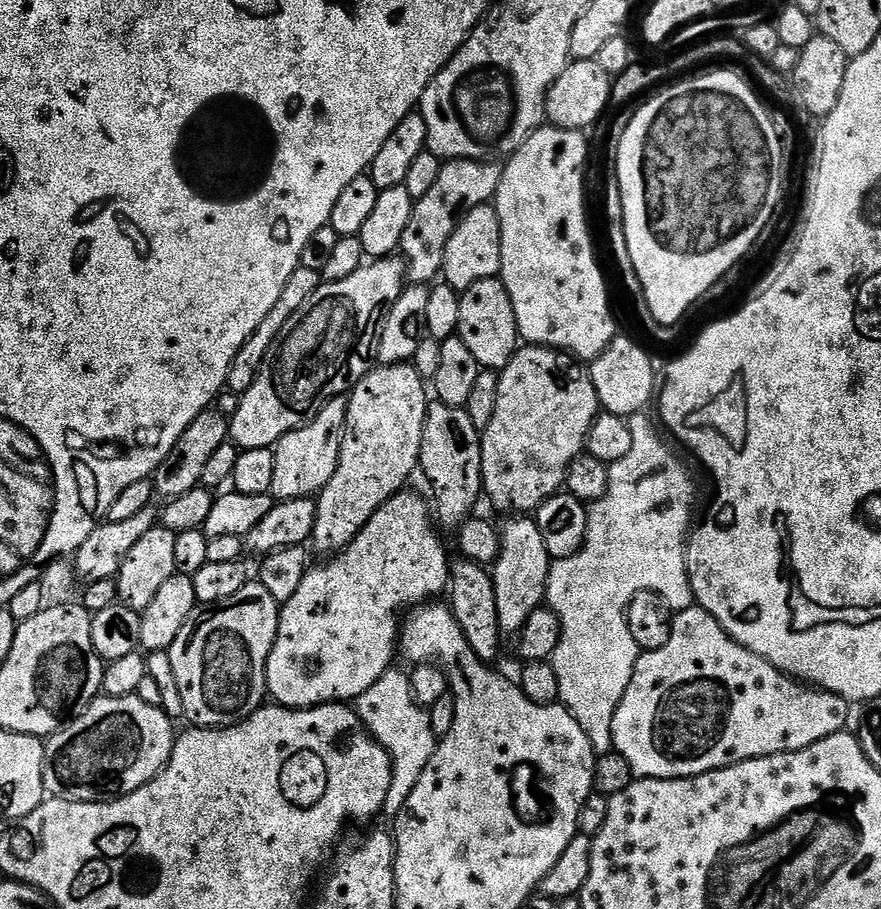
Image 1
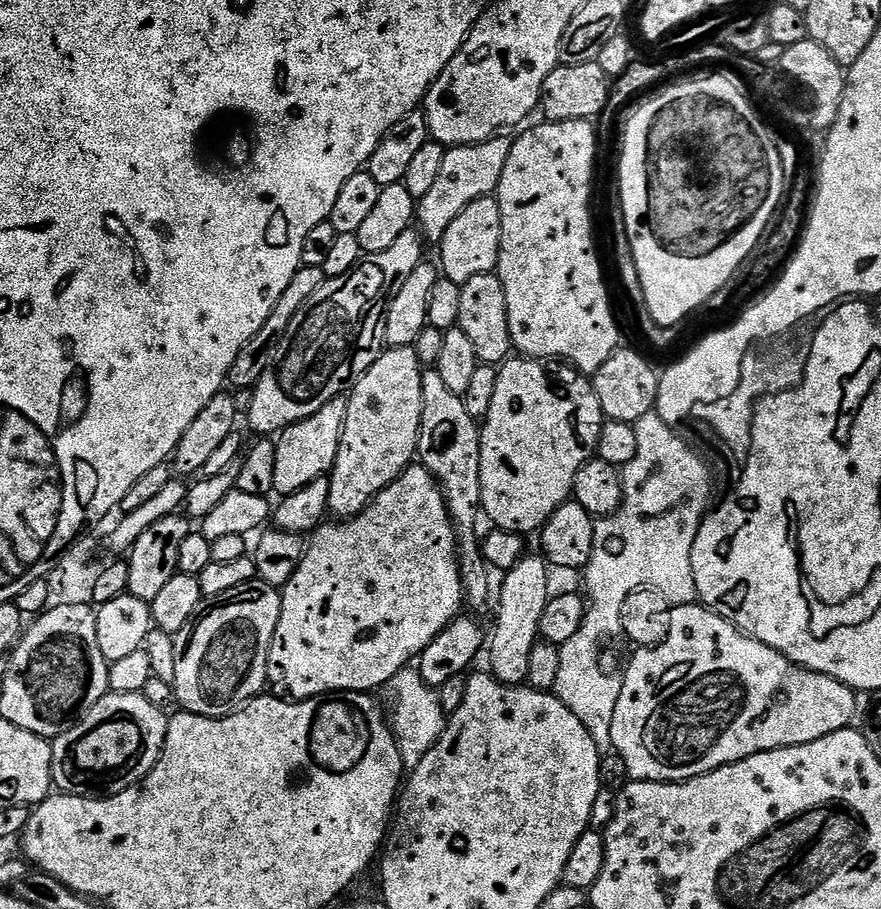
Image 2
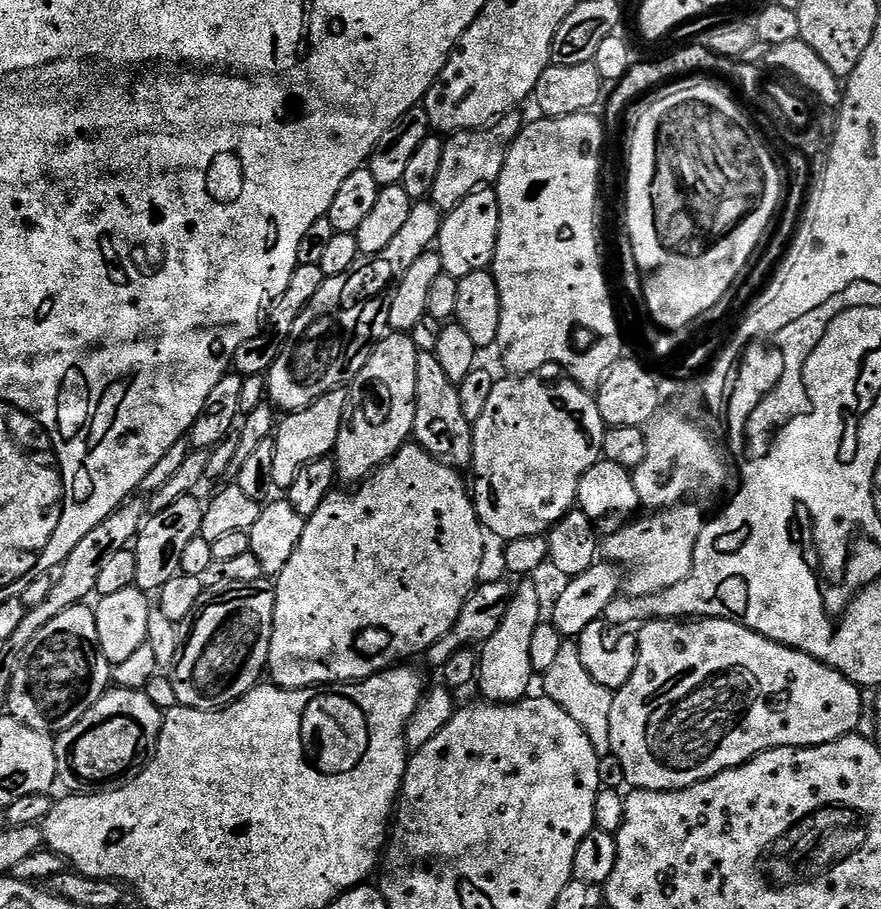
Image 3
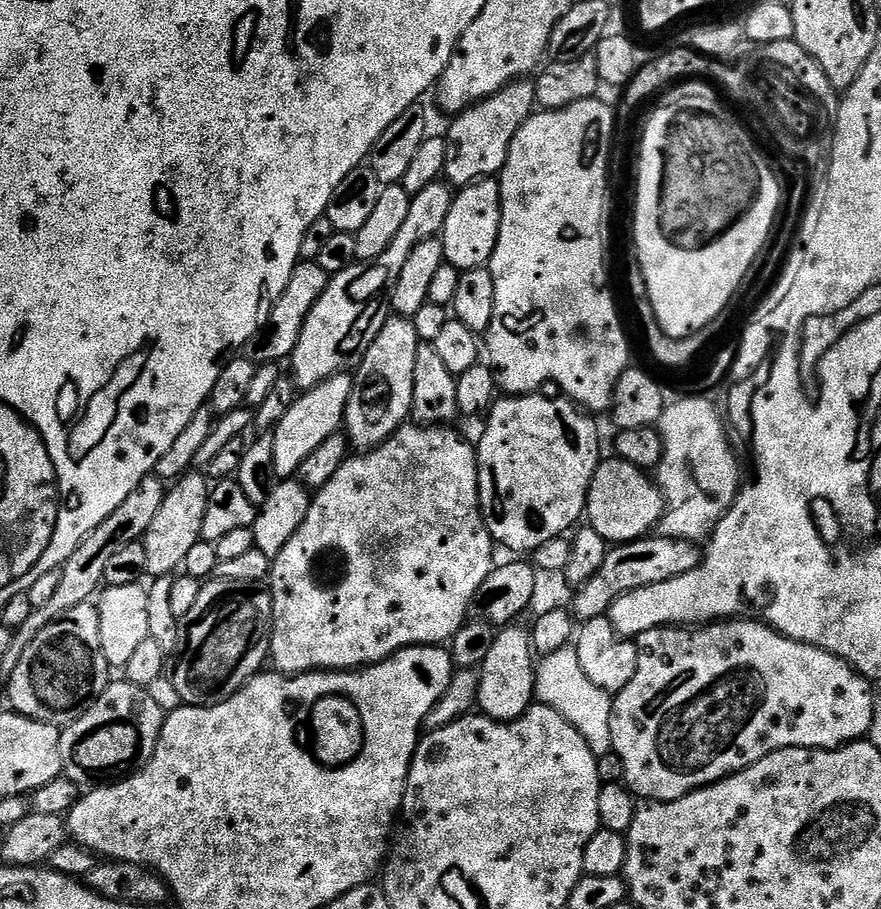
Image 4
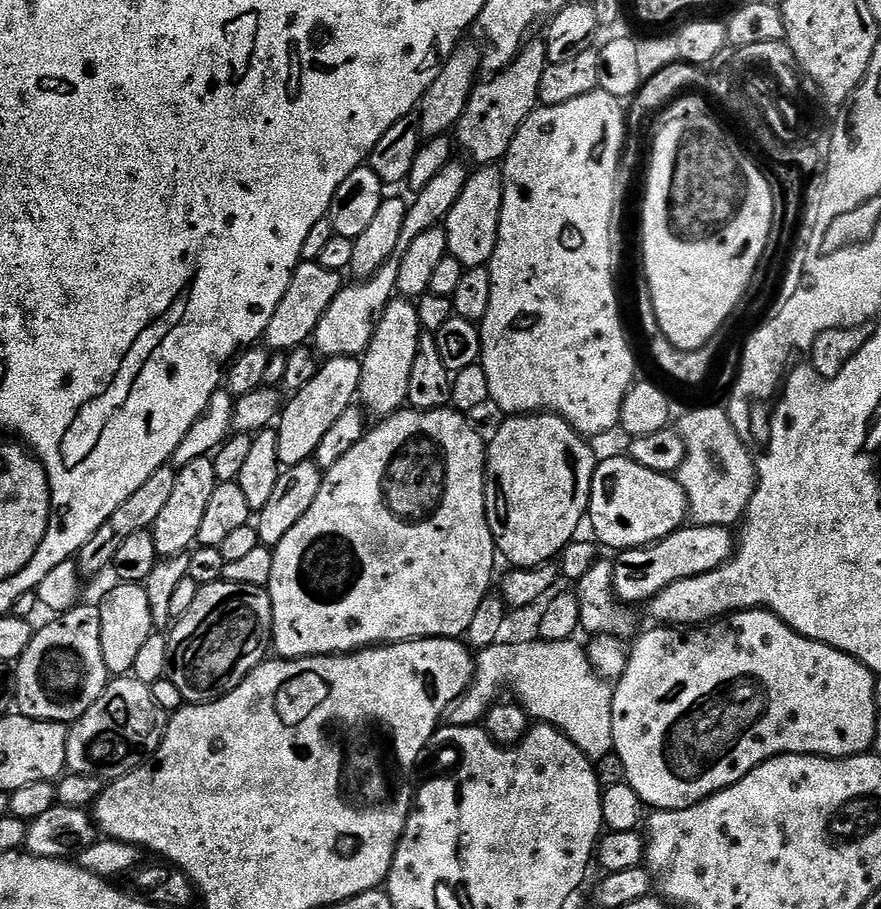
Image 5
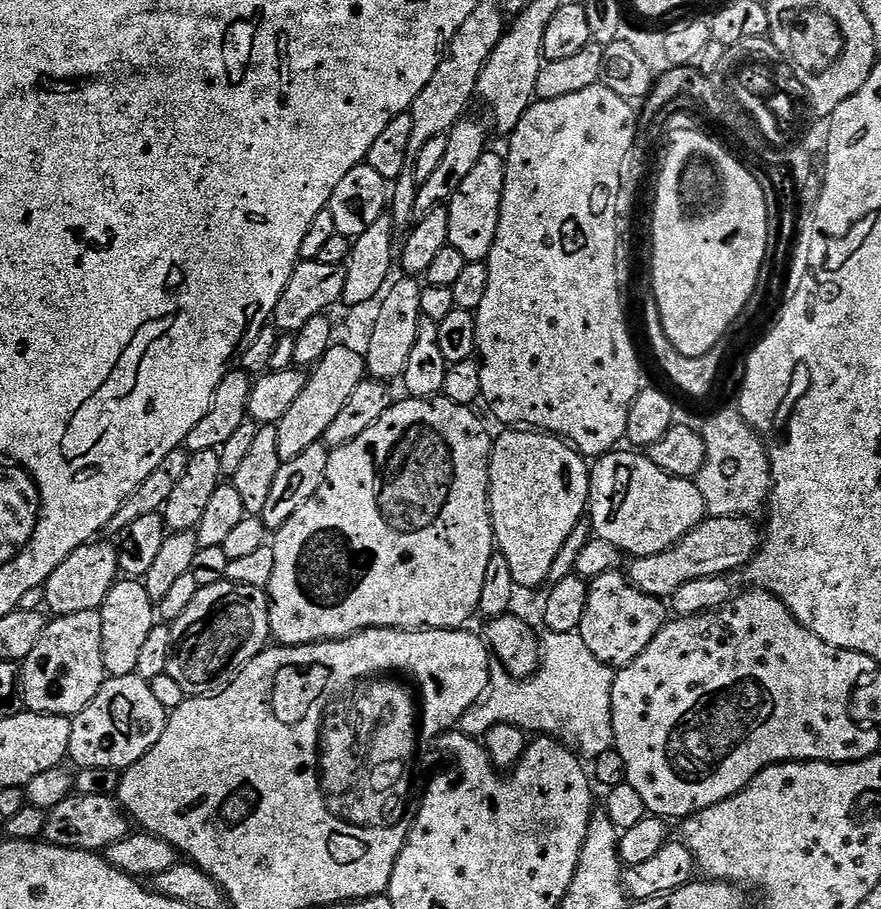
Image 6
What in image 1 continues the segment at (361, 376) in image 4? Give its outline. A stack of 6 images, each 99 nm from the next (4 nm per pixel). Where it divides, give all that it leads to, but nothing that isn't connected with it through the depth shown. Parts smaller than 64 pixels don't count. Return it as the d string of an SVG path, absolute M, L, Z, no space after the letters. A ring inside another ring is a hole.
M415 363L385 364L373 367L352 389L346 400L348 413L344 419L344 437L340 447L338 466L334 478L318 493L316 500L316 521L312 531L311 547L320 552L335 554L356 537L370 522L370 518L388 499L397 492L405 491L412 471L417 471L422 450L422 430L430 403L430 392L424 389L425 377L421 376Z

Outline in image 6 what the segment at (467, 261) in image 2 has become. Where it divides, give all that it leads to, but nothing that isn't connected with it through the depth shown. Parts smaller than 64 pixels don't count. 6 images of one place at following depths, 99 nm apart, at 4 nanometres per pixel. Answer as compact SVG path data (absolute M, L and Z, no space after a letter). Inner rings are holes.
M485 151L484 156L478 158L478 166L470 170L470 175L462 182L462 186L458 186L454 198L446 205L450 218L448 247L458 250L458 254L462 254L462 258L466 258L469 262L487 261L494 246L494 238L498 234L506 170L505 157L492 151Z

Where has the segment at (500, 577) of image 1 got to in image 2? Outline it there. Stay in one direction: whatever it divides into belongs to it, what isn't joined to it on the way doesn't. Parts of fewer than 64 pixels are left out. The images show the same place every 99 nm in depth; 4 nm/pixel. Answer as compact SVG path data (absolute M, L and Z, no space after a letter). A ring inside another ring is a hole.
M525 555L524 559L503 573L504 585L499 585L500 609L496 612L496 625L490 628L490 639L486 644L487 667L491 675L504 684L523 685L530 670L530 650L534 650L540 636L542 610L546 610L550 599L548 572L550 568L539 555Z

